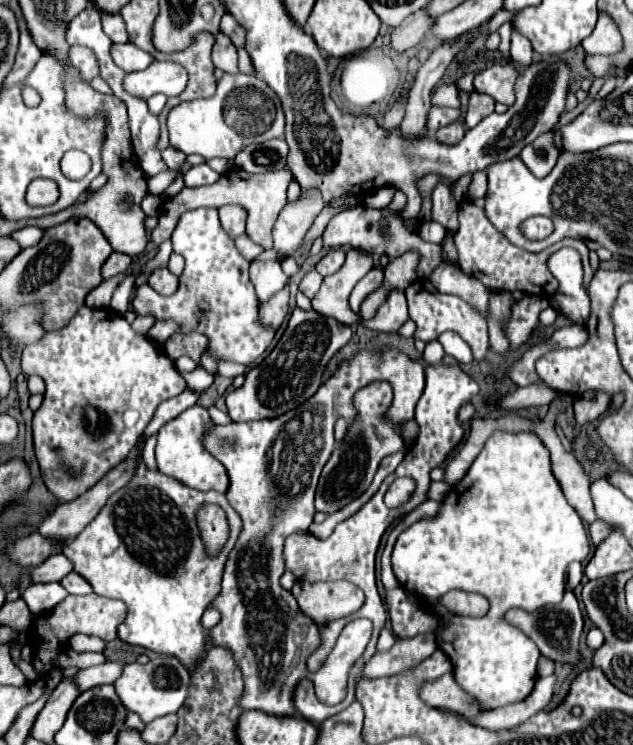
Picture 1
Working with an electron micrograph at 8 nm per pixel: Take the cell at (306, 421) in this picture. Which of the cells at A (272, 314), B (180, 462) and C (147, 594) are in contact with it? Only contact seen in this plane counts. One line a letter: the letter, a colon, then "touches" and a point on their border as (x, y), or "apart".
A: apart
B: touches (215, 457)
C: touches (232, 548)

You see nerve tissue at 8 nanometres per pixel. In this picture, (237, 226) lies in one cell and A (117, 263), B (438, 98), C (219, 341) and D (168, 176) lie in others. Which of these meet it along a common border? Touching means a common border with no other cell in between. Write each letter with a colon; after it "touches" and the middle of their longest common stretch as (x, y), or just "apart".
A: apart
B: apart
C: touches (223, 228)
D: apart

